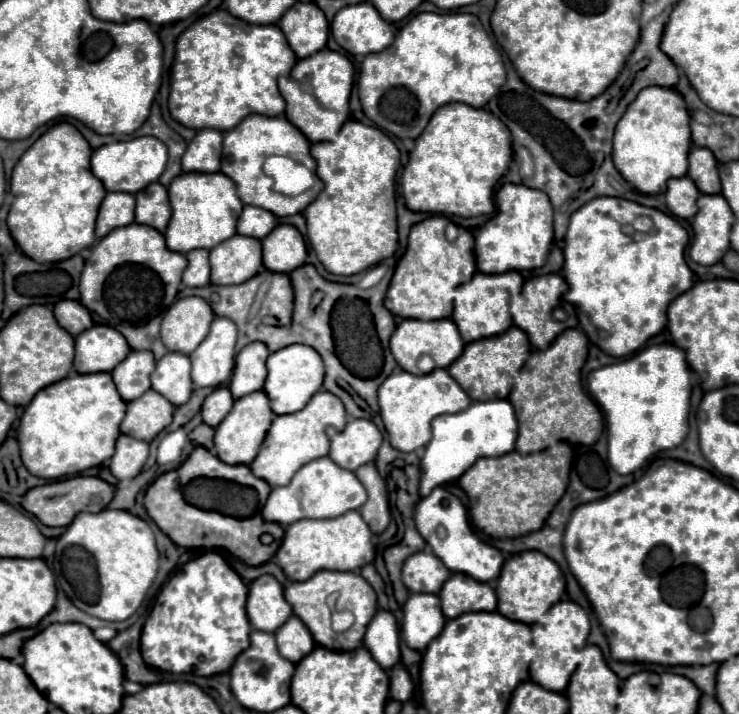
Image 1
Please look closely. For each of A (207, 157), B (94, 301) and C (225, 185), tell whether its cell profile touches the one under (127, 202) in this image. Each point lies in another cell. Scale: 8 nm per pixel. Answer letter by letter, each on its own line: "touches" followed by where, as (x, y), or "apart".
A: apart
B: touches (115, 228)
C: apart

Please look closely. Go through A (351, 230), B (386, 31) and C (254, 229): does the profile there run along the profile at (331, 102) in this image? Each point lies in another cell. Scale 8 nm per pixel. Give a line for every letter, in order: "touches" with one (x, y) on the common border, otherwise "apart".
A: touches (336, 132)
B: touches (345, 53)
C: apart

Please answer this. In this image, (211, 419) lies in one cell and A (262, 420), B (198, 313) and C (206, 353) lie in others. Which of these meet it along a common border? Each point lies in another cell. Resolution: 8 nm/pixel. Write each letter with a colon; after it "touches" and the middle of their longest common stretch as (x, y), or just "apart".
A: touches (226, 414)
B: apart
C: touches (219, 386)

